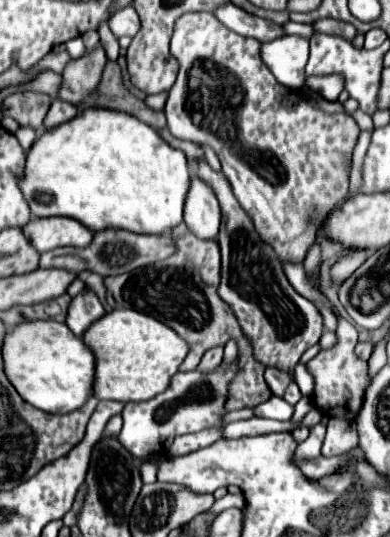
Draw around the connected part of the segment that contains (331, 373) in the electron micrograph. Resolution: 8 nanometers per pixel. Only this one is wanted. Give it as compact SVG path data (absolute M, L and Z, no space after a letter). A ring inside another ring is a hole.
M338 320L338 330L336 330L338 342L336 346L332 346L330 350L320 350L308 364L308 372L314 376L314 390L312 390L313 405L320 409L324 414L334 418L342 418L348 422L354 422L358 416L358 408L362 408L364 402L364 392L370 384L370 376L368 376L368 362L360 360L354 354L354 346L358 342L358 332L356 328L346 322L346 320Z

